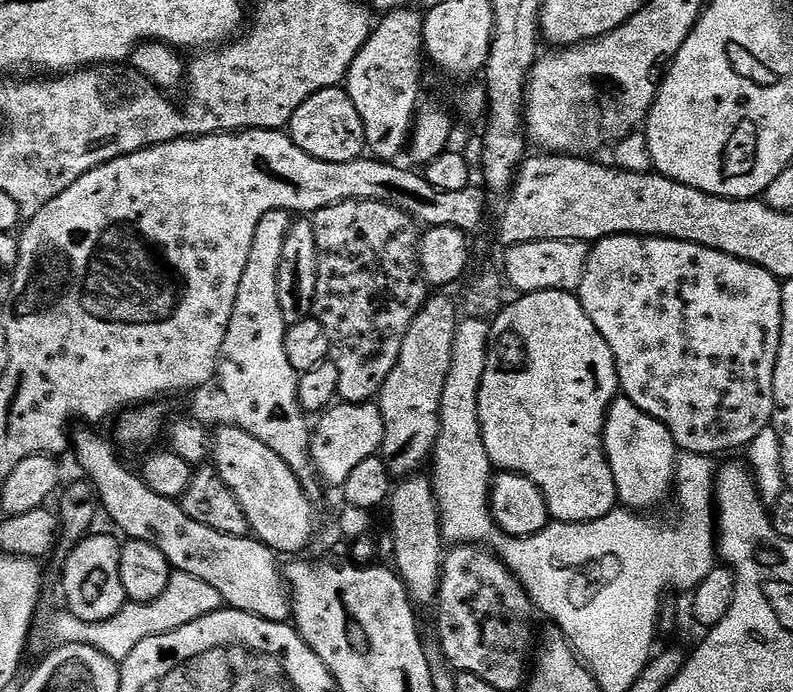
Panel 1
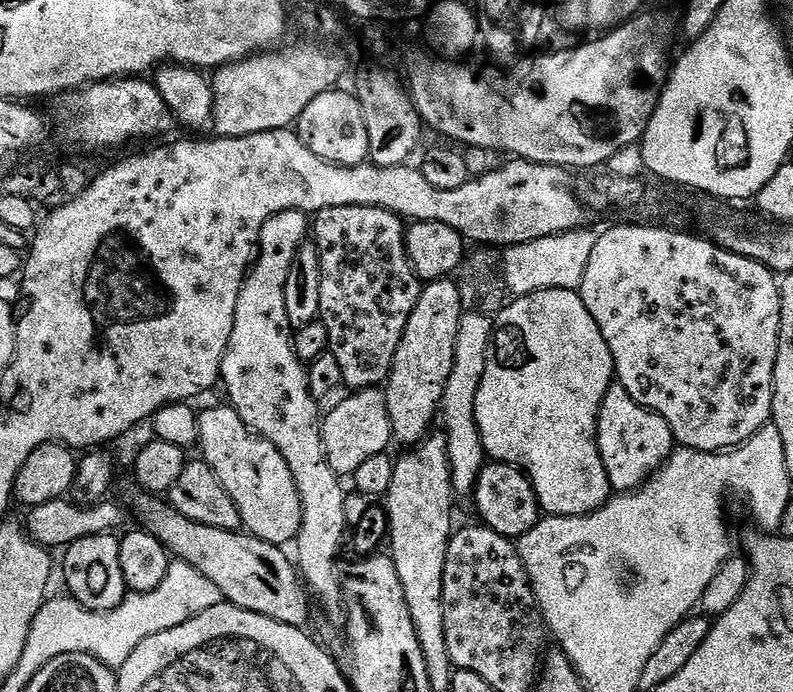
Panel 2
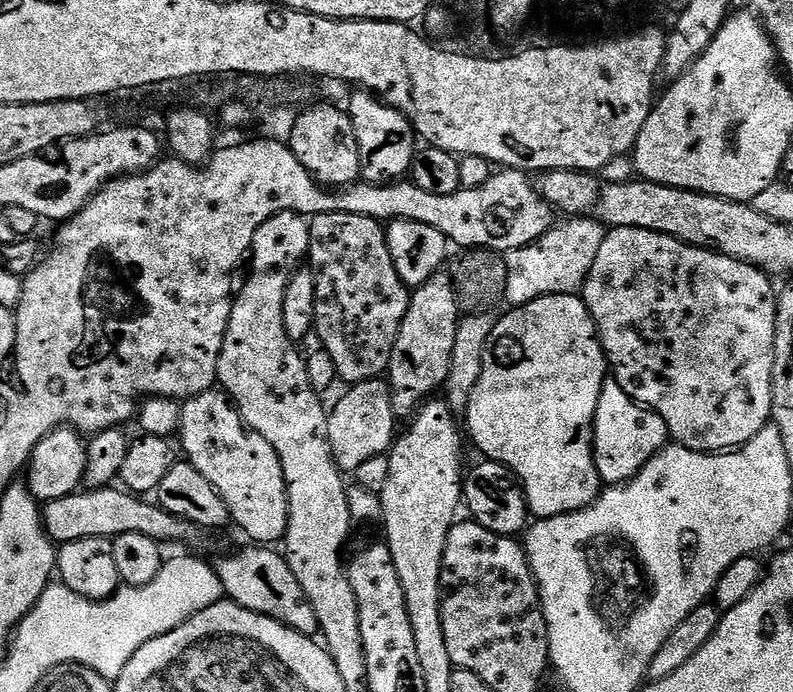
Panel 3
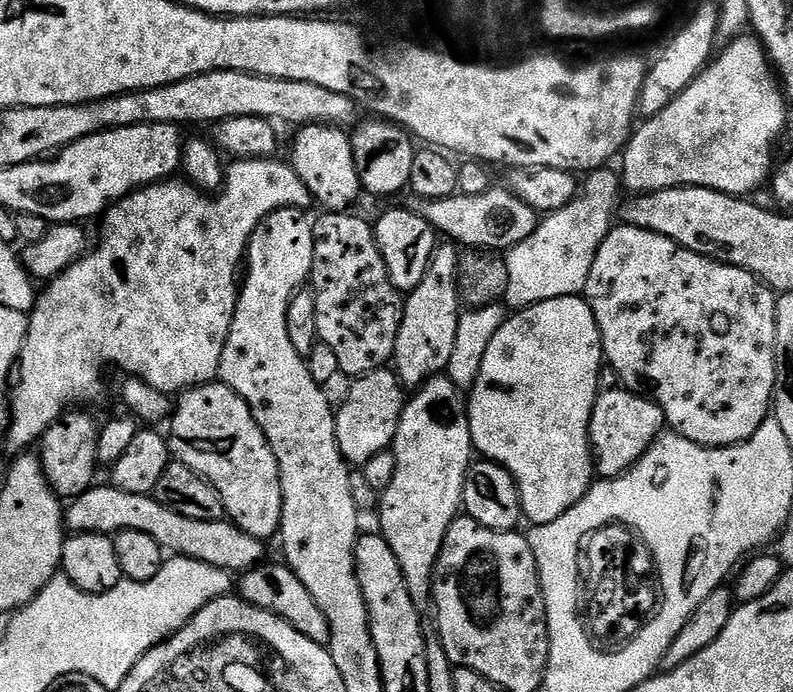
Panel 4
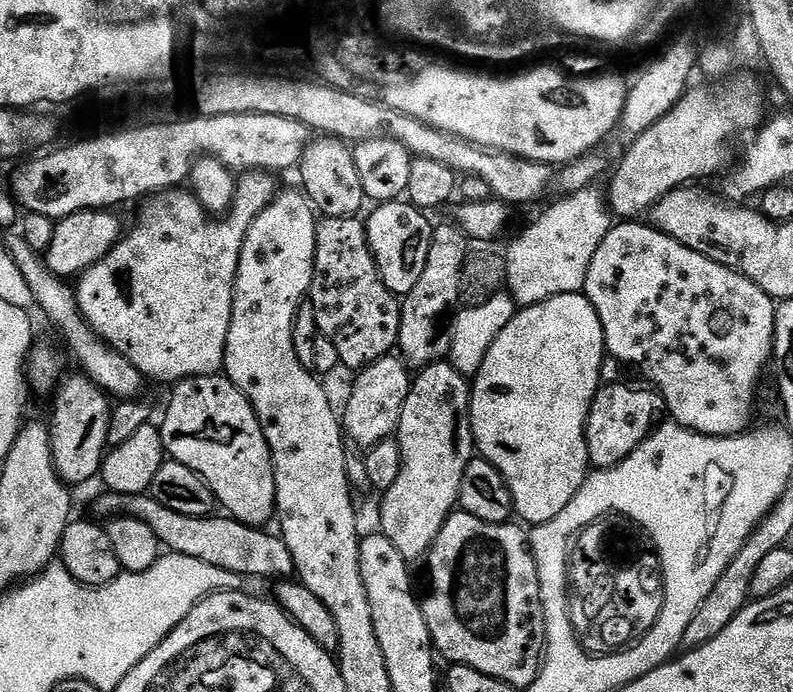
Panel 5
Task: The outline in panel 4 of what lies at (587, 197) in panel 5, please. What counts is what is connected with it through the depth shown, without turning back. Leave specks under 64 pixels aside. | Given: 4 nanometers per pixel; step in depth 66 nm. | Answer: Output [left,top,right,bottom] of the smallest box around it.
[504,166,622,310]

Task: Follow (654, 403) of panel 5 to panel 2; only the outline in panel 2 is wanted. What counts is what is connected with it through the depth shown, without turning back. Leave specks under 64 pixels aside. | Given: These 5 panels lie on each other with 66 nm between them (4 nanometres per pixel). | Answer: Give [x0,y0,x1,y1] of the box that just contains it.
[596,382,674,494]

